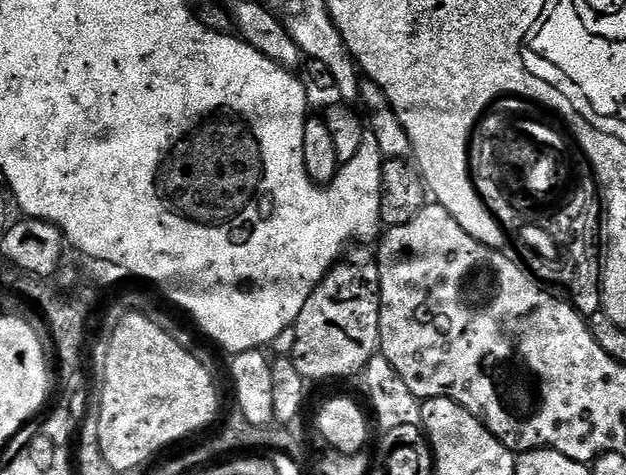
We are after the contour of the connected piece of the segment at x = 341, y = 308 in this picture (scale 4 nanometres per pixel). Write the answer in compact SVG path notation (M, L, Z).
M357 247L348 254L347 259L333 266L329 274L311 291L303 311L299 311L295 331L295 347L291 358L299 375L306 382L337 381L340 377L353 377L367 367L367 363L379 352L381 344L381 280L374 250Z

